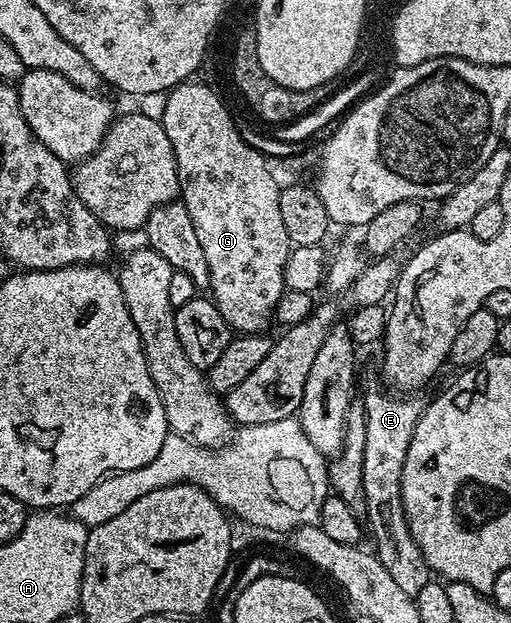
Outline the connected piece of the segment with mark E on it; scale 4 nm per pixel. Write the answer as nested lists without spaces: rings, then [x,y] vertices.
[[[391,391],[368,392],[362,397],[366,414],[366,450],[362,450],[362,490],[366,502],[366,524],[372,527],[372,540],[376,543],[374,555],[386,566],[390,578],[401,590],[406,590],[413,598],[426,586],[434,576],[428,567],[426,558],[414,542],[410,534],[410,526],[406,522],[406,514],[402,506],[402,466],[406,462],[406,450],[410,450],[410,438],[414,438],[414,426],[418,426],[418,418],[424,412],[424,404],[416,401],[412,394],[393,394]]]

